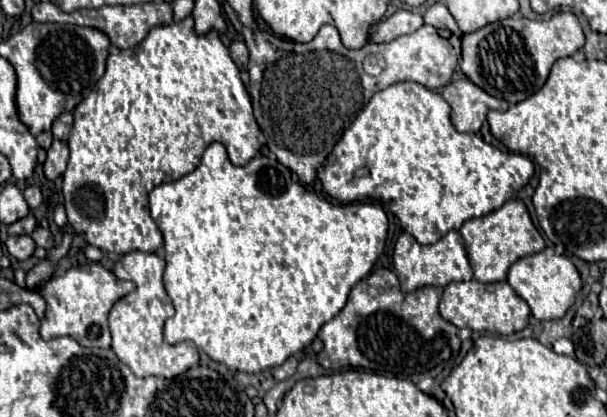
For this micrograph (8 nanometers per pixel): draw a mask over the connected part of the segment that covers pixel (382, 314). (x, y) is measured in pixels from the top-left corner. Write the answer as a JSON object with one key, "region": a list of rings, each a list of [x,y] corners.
{"region":[[[378,268],[352,288],[342,312],[320,328],[318,336],[324,348],[318,362],[326,370],[368,368],[396,378],[426,372],[460,350],[460,330],[440,316],[438,302],[436,288],[424,286],[404,294],[396,274],[388,268]]]}

